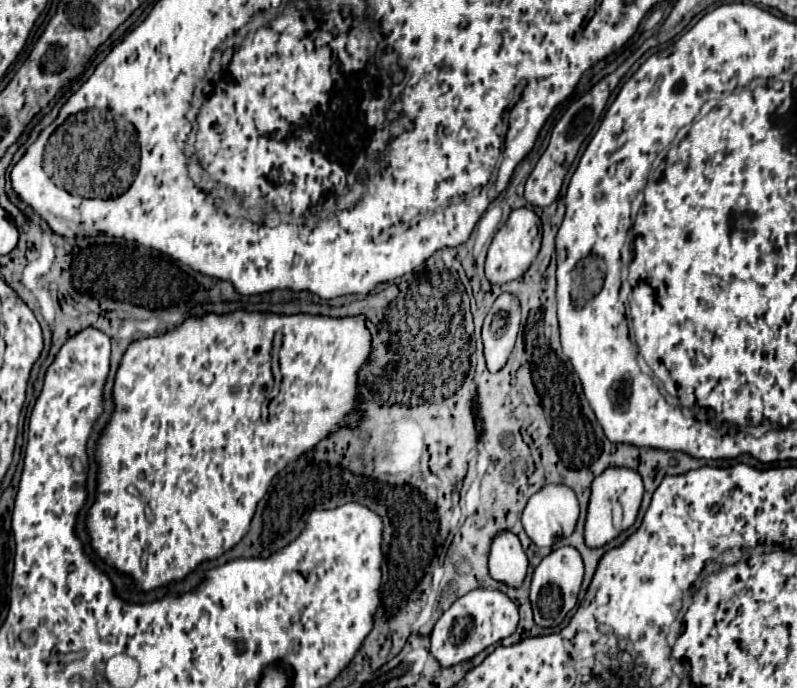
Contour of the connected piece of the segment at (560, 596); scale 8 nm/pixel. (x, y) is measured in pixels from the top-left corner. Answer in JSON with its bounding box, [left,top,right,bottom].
[531,546,583,628]

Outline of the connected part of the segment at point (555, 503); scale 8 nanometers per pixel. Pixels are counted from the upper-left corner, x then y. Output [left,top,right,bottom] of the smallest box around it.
[523,484,579,548]

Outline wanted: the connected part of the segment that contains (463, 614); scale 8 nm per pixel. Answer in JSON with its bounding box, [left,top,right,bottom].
[431,588,519,668]

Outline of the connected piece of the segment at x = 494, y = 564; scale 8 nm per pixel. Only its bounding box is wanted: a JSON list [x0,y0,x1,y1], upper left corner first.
[489,532,527,588]

